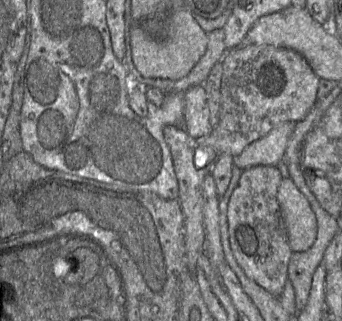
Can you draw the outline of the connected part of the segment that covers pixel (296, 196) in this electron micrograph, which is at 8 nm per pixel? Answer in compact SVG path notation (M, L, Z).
M283 178L277 200L292 252L305 252L317 237L317 220L305 196L290 178Z

